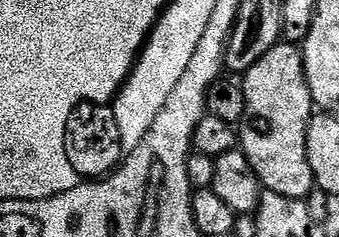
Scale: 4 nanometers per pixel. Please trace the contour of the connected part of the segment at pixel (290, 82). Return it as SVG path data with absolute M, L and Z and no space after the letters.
M282 42L276 44L251 70L243 73L245 90L245 119L239 128L239 147L247 154L247 162L255 166L264 191L283 194L283 198L305 200L309 191L314 191L313 171L307 158L307 130L309 121L315 115L313 95L305 73L305 57L296 44Z

